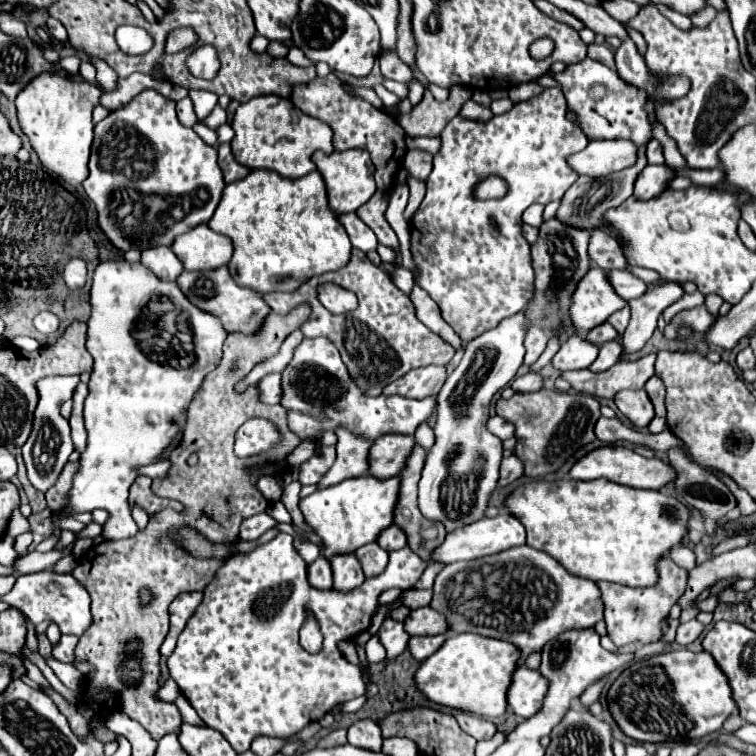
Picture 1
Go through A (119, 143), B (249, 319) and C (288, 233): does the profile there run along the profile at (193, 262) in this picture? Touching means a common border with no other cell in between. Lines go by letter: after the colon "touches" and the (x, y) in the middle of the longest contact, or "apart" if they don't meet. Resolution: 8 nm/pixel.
A: touches (188, 232)
B: touches (205, 270)
C: touches (225, 236)

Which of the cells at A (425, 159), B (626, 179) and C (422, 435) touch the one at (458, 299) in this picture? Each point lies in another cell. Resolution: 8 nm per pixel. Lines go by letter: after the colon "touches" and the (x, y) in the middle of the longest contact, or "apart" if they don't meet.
A: touches (431, 169)
B: touches (569, 187)
C: apart

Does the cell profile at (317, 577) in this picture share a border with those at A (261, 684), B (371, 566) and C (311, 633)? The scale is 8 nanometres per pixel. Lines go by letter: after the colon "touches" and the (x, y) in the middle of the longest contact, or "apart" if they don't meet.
A: touches (313, 585)
B: apart
C: apart

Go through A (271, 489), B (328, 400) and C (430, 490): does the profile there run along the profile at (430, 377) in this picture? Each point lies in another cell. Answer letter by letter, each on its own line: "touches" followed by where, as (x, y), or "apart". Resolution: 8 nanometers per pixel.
A: apart
B: touches (408, 397)
C: touches (442, 386)

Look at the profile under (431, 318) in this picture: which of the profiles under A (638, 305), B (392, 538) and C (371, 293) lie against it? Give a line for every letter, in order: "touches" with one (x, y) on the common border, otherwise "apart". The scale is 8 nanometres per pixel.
A: apart
B: apart
C: touches (428, 326)

